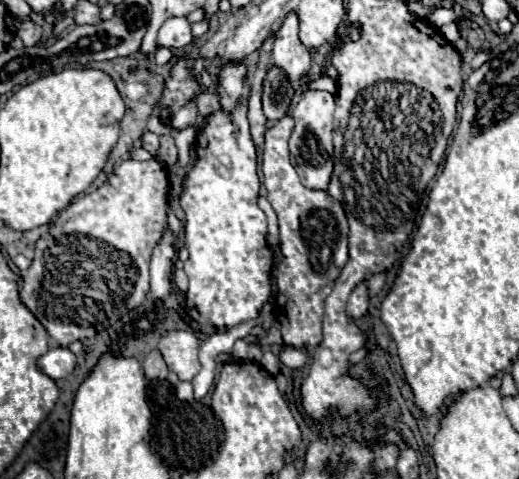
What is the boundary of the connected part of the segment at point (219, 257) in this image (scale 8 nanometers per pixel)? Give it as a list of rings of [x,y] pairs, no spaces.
[[[243,95],[231,113],[217,109],[205,117],[203,127],[197,131],[195,153],[197,161],[187,173],[181,193],[181,207],[185,211],[185,247],[189,249],[189,261],[185,261],[185,273],[189,277],[187,313],[201,325],[211,323],[217,329],[233,331],[237,337],[249,335],[257,325],[257,313],[271,295],[271,265],[273,255],[267,245],[267,217],[259,209],[259,177],[257,177],[257,153],[249,133],[247,99]]]

